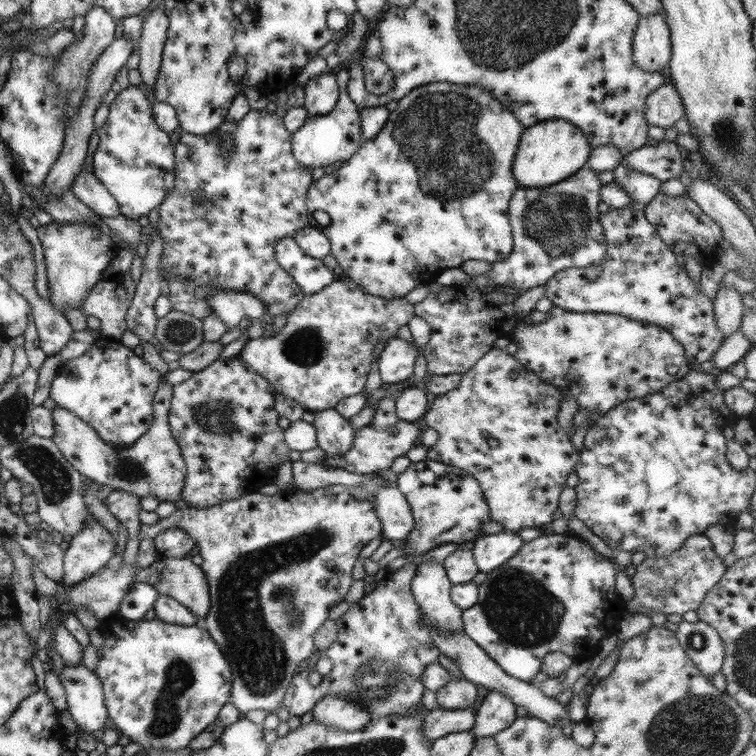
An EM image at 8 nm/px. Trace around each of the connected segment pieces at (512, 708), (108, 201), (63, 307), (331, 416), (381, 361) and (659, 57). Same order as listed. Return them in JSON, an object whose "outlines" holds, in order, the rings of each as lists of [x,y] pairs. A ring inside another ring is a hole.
{"outlines":[[[[495,689],[488,690],[475,706],[474,723],[470,730],[474,738],[493,736],[507,728],[516,718],[516,706],[505,694]]],[[[83,163],[80,169],[70,187],[75,198],[101,218],[121,215],[116,200],[93,176],[93,173],[89,172],[90,168]]],[[[56,223],[34,226],[43,254],[43,264],[49,289],[48,301],[53,308],[65,314],[69,308],[80,308],[84,298],[102,278],[101,272],[107,268],[115,255],[117,246],[111,239],[92,224]]],[[[334,408],[314,412],[311,426],[316,432],[316,446],[325,456],[340,455],[351,446],[354,430]]],[[[398,337],[387,339],[376,361],[381,382],[391,384],[411,376],[416,356],[414,343],[409,345]]],[[[650,14],[638,20],[631,47],[631,60],[639,70],[661,73],[668,67],[671,55],[670,32],[663,14]]]]}

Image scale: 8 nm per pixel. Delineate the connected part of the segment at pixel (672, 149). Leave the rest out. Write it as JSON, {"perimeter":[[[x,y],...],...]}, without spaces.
{"perimeter":[[[671,141],[658,142],[656,146],[642,146],[622,156],[627,168],[645,174],[661,183],[678,179],[681,168],[681,153],[677,144]]]}

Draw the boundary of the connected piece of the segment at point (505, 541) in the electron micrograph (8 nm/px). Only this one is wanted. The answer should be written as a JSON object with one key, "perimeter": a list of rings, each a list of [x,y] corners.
{"perimeter":[[[504,531],[493,535],[481,535],[473,542],[473,549],[470,550],[473,561],[477,570],[485,574],[491,569],[496,570],[499,564],[505,564],[524,544],[518,534]]]}

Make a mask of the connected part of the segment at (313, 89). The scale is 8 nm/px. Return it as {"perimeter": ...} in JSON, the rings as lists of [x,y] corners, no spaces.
{"perimeter":[[[325,71],[320,76],[309,79],[303,87],[303,108],[308,117],[327,115],[335,108],[338,98],[335,71]]]}

